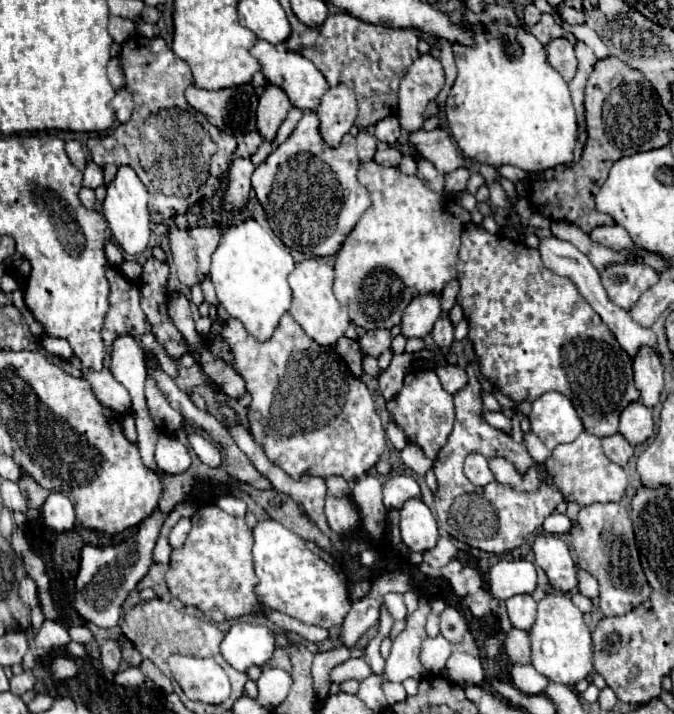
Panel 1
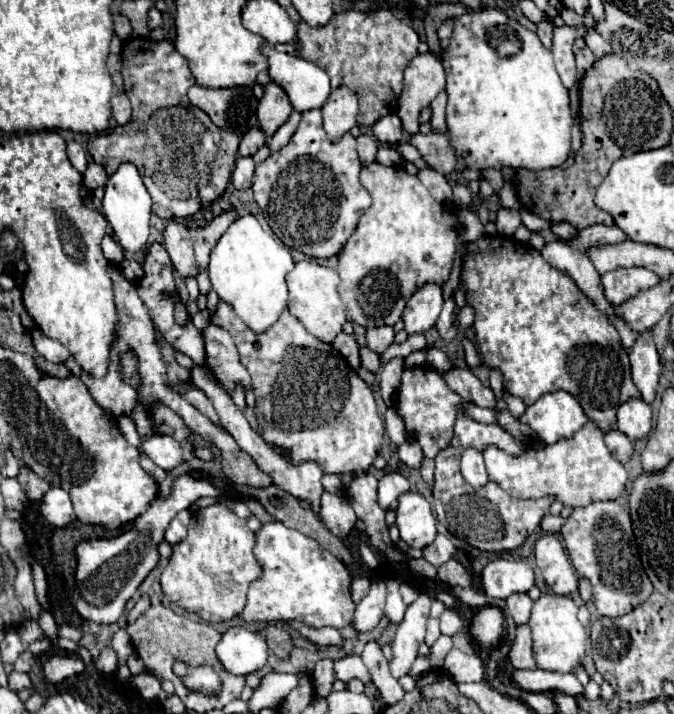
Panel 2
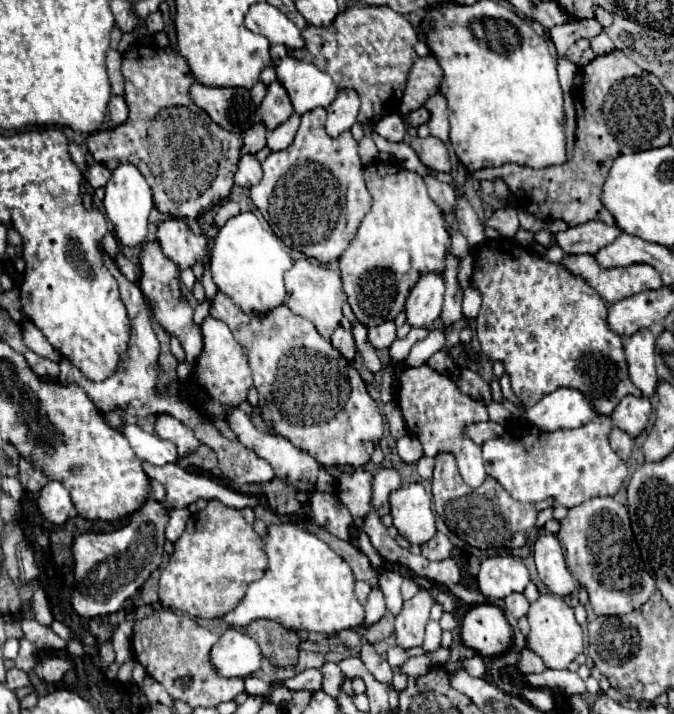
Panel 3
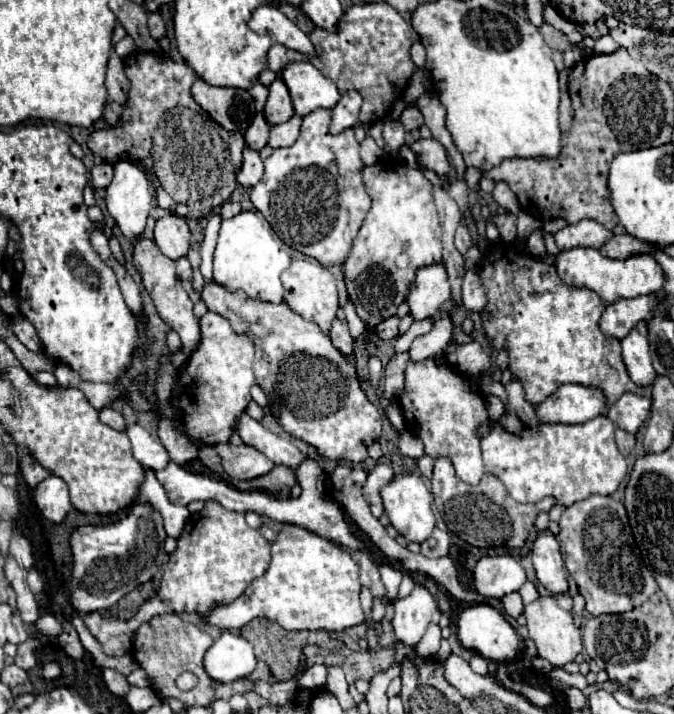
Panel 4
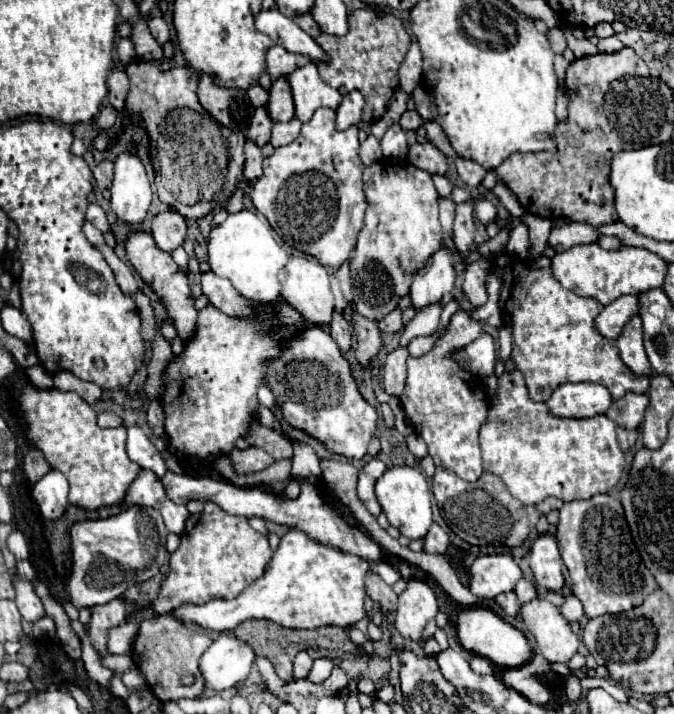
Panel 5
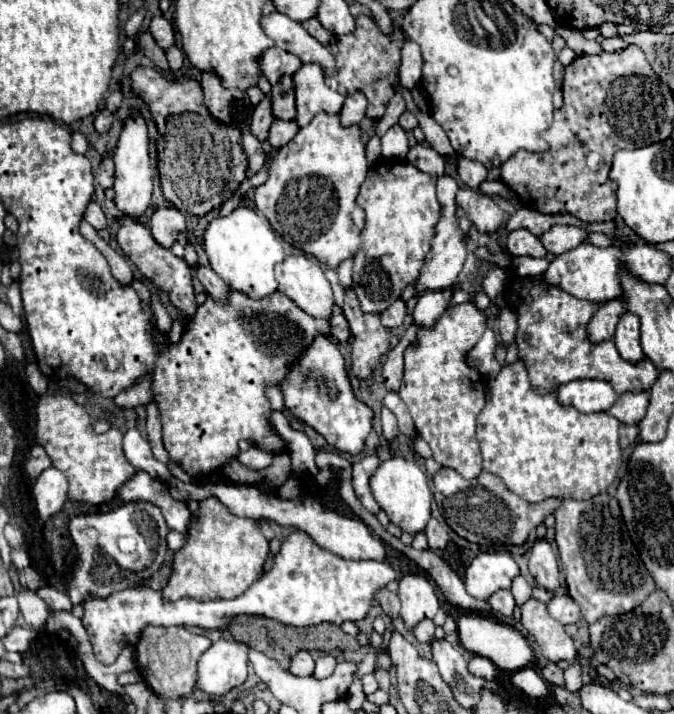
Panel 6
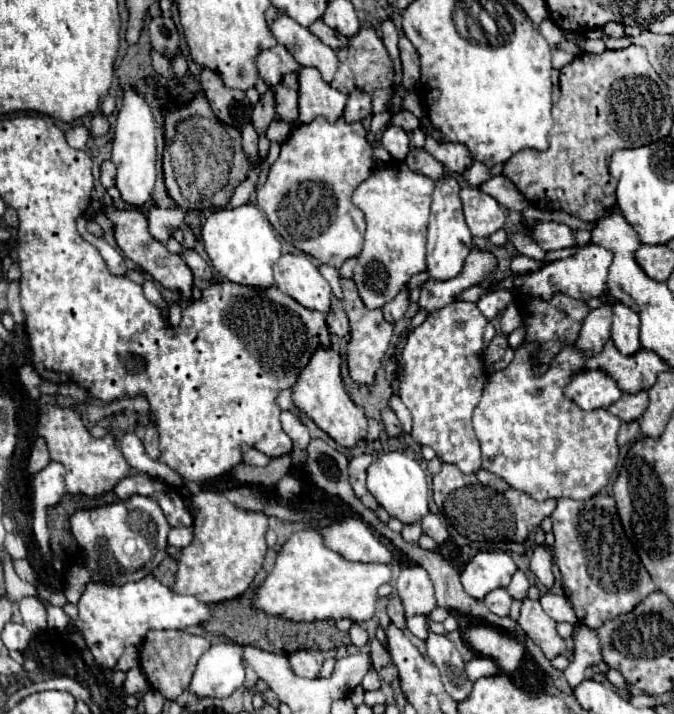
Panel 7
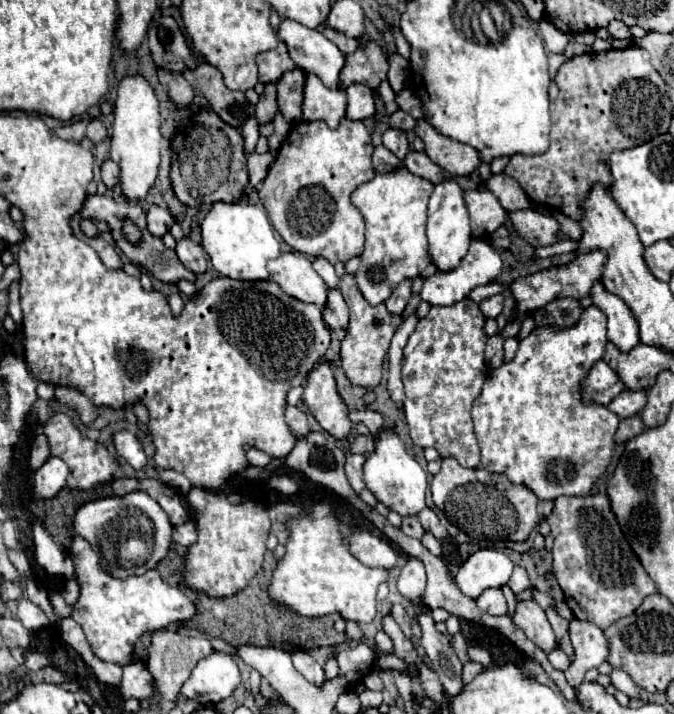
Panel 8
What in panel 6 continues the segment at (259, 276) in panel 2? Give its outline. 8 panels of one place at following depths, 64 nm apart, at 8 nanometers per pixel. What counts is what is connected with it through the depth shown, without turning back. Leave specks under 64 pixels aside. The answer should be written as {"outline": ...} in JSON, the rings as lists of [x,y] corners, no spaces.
{"outline":[[[238,206],[232,214],[214,218],[204,232],[204,250],[208,254],[212,270],[230,288],[246,292],[252,298],[264,298],[278,288],[274,266],[284,260],[286,254],[280,236],[274,232],[268,218],[256,209]]]}

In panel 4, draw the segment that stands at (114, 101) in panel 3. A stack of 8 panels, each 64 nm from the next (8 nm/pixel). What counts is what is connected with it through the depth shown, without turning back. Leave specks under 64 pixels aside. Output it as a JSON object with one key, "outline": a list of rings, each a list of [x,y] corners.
{"outline":[[[108,102],[106,104],[106,108],[104,108],[104,122],[108,124],[108,126],[116,126],[116,122],[120,120],[120,116],[122,116],[122,106],[120,104],[116,104],[116,102]]]}

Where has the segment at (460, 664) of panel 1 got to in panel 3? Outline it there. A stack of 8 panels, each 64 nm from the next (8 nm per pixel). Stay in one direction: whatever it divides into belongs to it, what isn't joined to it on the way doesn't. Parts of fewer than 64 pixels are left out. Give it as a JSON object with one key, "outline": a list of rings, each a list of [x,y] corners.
{"outline":[[[474,654],[472,658],[464,658],[460,662],[464,664],[464,668],[468,668],[468,672],[472,672],[472,676],[484,676],[486,674],[486,664],[478,654]]]}

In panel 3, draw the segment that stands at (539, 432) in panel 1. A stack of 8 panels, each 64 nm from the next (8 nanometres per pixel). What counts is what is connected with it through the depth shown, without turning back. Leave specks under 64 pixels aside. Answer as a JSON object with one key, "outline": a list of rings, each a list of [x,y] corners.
{"outline":[[[558,388],[556,392],[544,396],[532,408],[512,410],[514,418],[526,418],[528,422],[544,428],[544,432],[554,432],[560,428],[580,428],[598,416],[592,402],[576,388]]]}

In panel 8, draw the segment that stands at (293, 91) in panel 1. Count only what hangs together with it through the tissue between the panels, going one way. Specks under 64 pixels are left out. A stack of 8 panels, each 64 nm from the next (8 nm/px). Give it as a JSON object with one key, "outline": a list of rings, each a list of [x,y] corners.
{"outline":[[[306,74],[304,90],[304,120],[322,120],[332,130],[338,128],[346,114],[346,92],[330,90],[314,74]]]}

